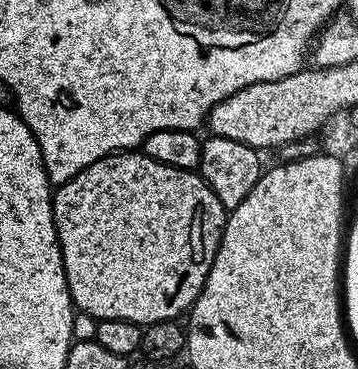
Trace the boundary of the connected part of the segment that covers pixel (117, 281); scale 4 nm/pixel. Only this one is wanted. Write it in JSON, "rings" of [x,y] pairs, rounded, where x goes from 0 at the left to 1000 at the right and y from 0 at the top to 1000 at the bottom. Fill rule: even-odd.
{"rings":[[[332,412],[268,434],[268,444],[235,455],[212,477],[201,477],[201,488],[190,488],[176,504],[165,504],[148,518],[145,534],[151,542],[151,615],[162,631],[162,667],[173,675],[190,791],[207,816],[209,843],[251,851],[271,867],[291,862],[358,867],[385,875],[399,889],[422,875],[494,864],[494,851],[517,854],[528,843],[542,816],[559,802],[581,737],[592,726],[592,705],[609,680],[637,577],[617,558],[615,542],[603,537],[592,509],[564,482],[561,472],[536,461],[494,461],[469,444],[447,444],[394,412]]]}

